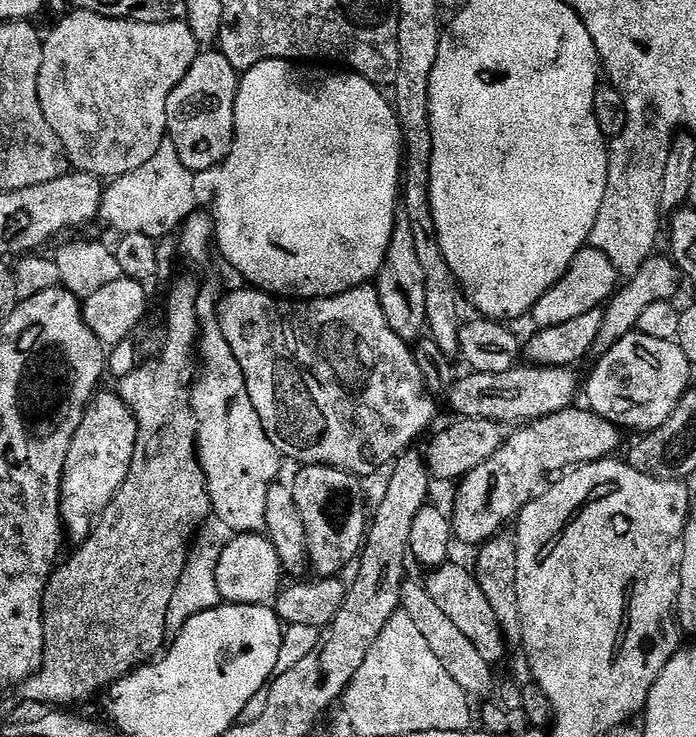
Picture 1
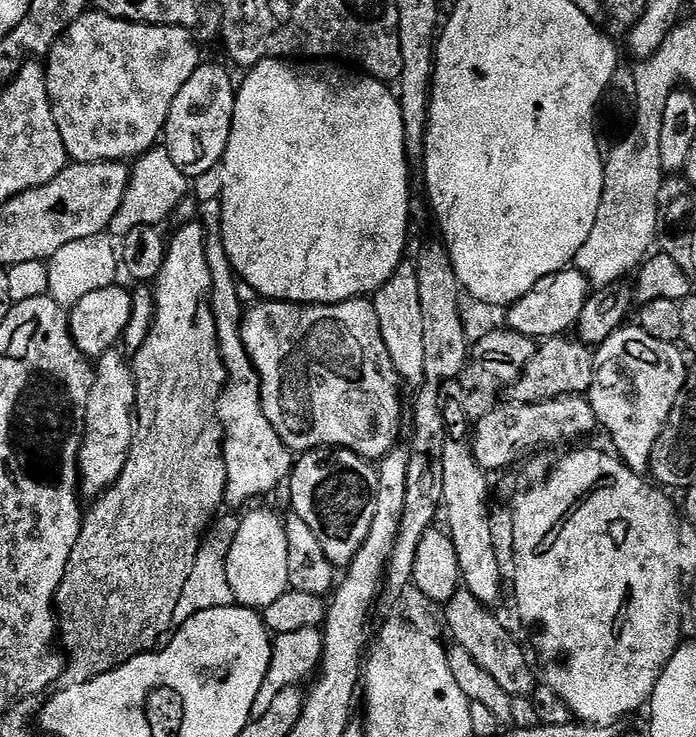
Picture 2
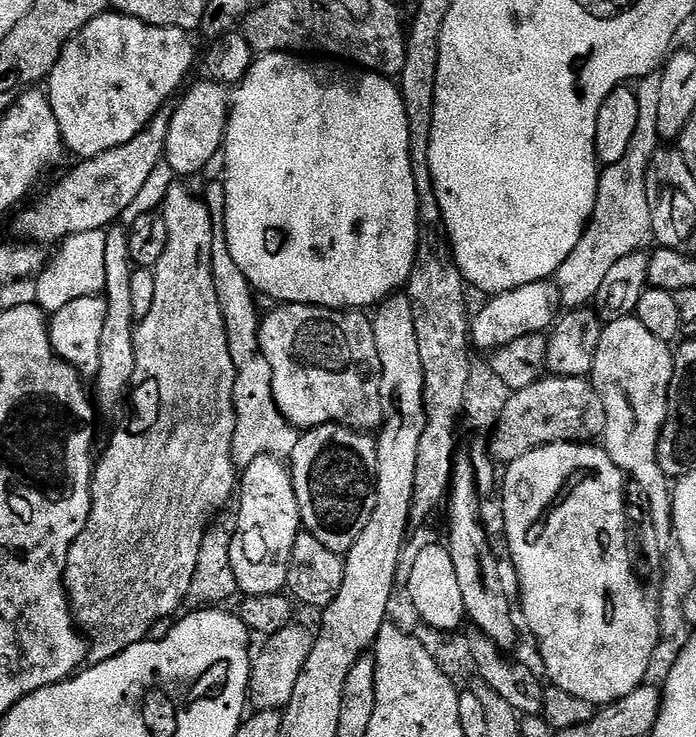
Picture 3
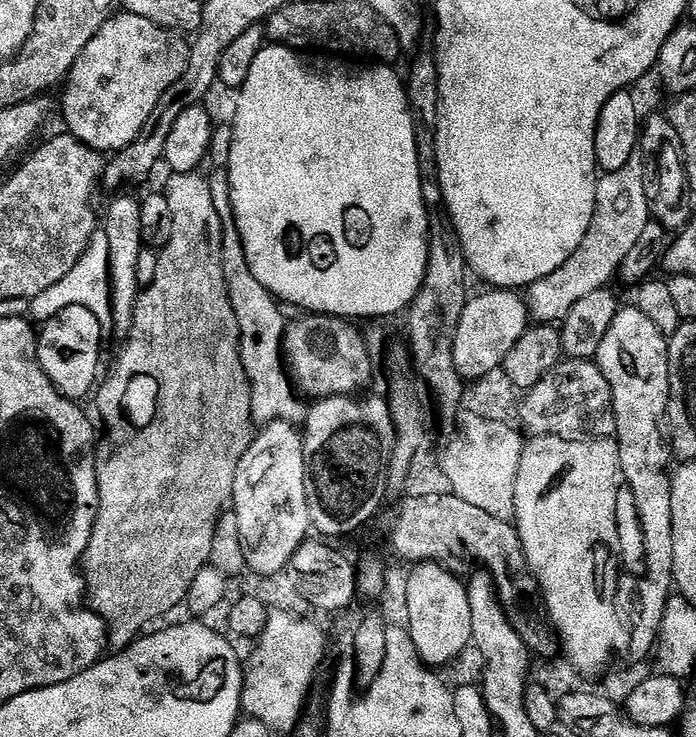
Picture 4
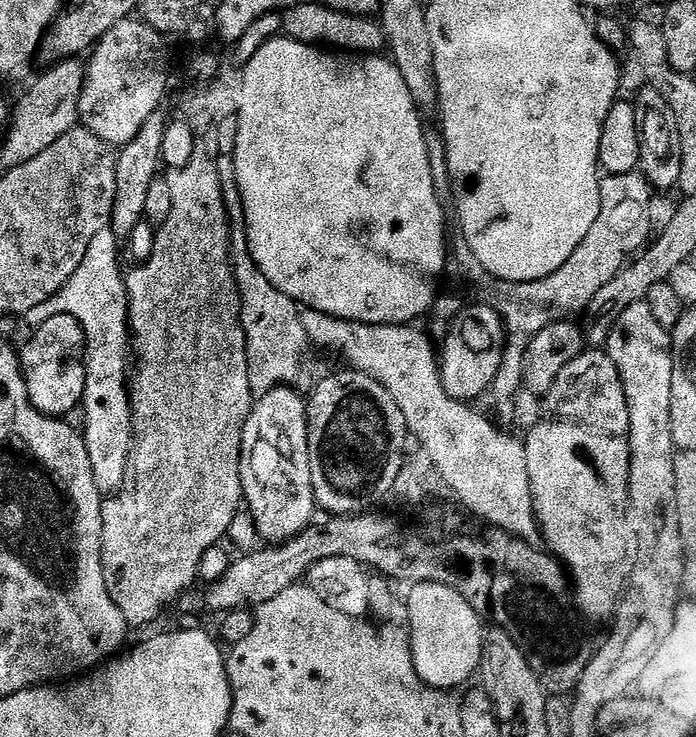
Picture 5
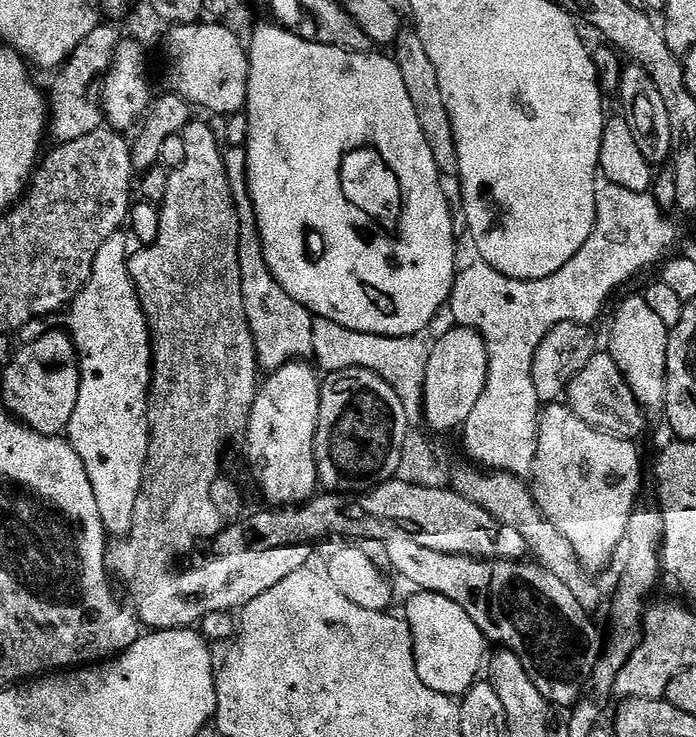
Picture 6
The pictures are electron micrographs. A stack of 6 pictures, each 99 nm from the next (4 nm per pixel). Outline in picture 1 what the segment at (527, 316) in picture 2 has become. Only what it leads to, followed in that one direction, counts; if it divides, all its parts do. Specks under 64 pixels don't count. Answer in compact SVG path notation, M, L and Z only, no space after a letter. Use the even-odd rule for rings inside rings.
M586 246L570 262L566 274L532 307L530 320L537 329L559 327L564 322L573 321L587 311L594 311L607 305L618 291L618 273L616 268L597 248Z

